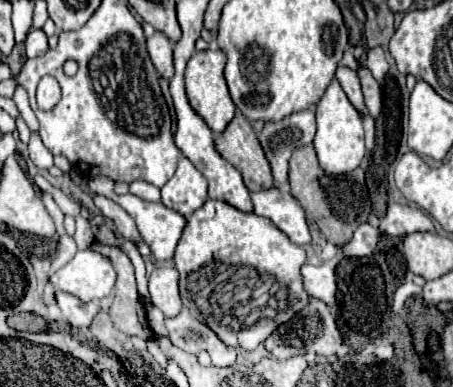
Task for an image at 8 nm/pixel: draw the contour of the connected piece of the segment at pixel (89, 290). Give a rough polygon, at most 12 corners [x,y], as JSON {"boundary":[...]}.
{"boundary":[[78,251],[52,279],[82,301],[112,295],[116,269],[106,255]]}

